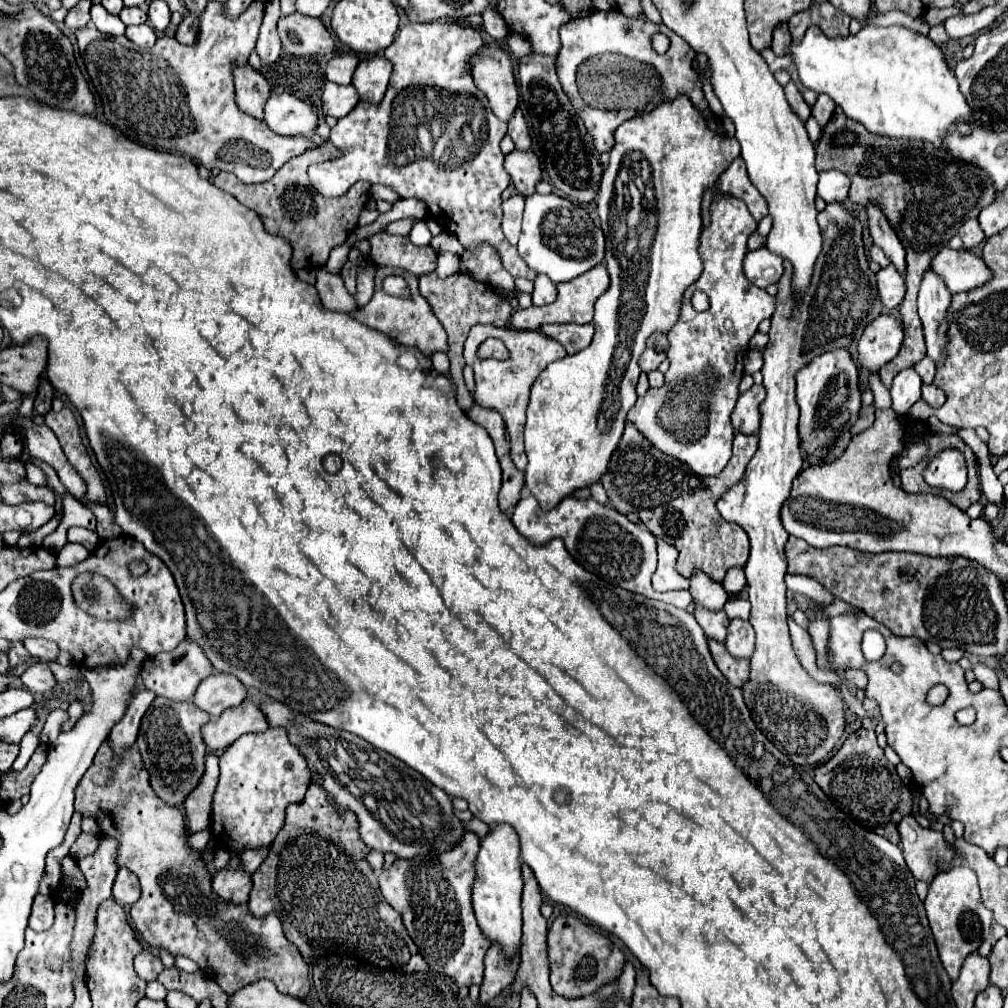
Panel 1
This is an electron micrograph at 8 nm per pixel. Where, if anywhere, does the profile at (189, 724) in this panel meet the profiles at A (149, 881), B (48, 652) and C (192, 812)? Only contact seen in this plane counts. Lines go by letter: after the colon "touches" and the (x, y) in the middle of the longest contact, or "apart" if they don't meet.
A: touches (150, 781)
B: apart
C: touches (199, 780)

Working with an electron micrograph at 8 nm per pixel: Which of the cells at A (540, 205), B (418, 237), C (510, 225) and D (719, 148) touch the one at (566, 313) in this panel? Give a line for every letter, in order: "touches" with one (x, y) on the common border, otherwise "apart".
A: touches (581, 274)
B: apart
C: apart
D: touches (602, 293)

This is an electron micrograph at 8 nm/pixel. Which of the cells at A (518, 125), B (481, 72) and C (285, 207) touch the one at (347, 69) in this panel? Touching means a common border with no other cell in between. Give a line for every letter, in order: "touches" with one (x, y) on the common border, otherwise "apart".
A: apart
B: apart
C: apart

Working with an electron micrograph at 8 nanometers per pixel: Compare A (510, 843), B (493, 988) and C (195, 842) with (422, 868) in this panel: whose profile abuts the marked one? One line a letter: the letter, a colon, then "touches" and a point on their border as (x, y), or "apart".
A: touches (472, 893)
B: touches (483, 964)
C: apart

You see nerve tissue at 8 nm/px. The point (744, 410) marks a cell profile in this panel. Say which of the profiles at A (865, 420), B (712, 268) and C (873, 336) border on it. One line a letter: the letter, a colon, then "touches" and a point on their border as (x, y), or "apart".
A: apart
B: touches (731, 412)
C: apart

